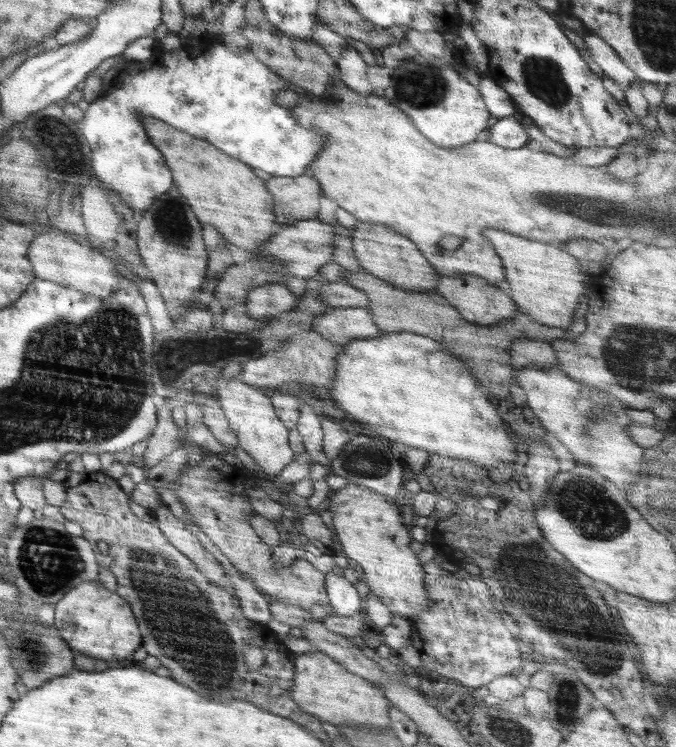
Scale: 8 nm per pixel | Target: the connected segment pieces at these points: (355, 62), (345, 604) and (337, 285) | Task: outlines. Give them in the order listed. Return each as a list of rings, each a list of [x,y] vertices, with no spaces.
[[[344,48],[344,52],[336,61],[338,75],[348,88],[358,91],[361,95],[368,96],[373,93],[373,86],[366,73],[366,62],[354,48]]]
[[[332,571],[325,574],[325,589],[334,614],[352,616],[361,610],[362,597],[359,597],[354,585],[343,576]]]
[[[342,280],[328,282],[318,291],[321,302],[334,309],[336,307],[366,307],[369,303],[369,298],[365,292]]]

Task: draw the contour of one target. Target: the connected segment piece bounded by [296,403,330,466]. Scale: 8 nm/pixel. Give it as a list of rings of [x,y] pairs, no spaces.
[[[305,403],[299,407],[299,419],[296,430],[300,433],[305,451],[314,459],[314,463],[328,466],[330,460],[323,454],[323,428],[321,418]]]

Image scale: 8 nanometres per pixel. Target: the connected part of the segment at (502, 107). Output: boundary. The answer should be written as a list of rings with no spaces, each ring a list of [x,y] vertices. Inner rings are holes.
[[[482,76],[477,88],[492,117],[502,119],[519,113],[511,96],[490,76]]]

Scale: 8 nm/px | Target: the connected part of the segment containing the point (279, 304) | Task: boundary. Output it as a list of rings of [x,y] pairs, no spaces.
[[[276,282],[257,286],[247,292],[245,313],[254,320],[262,320],[265,316],[280,316],[292,310],[302,296],[293,295],[286,284]]]

